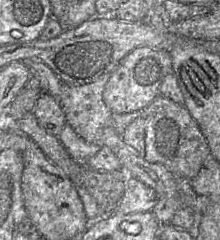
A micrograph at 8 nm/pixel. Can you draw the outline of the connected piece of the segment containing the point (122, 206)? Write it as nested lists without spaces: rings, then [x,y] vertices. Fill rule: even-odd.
[[[132,177],[115,212],[129,214],[152,211],[157,201],[154,189]]]

